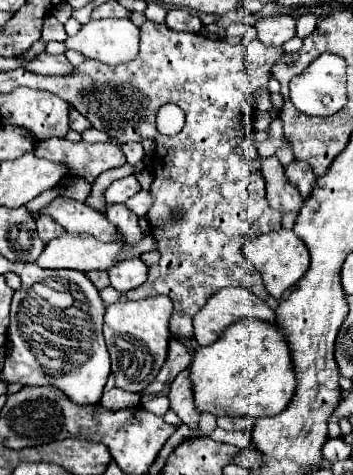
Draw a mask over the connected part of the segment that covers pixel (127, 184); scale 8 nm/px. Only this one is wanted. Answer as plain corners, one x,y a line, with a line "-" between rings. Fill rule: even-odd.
129,175
129,177
123,177
123,179
113,181
111,187
103,193
103,197
105,197
105,203
107,205
117,205
117,203
125,203
137,191
141,191
141,187
139,187
135,175

